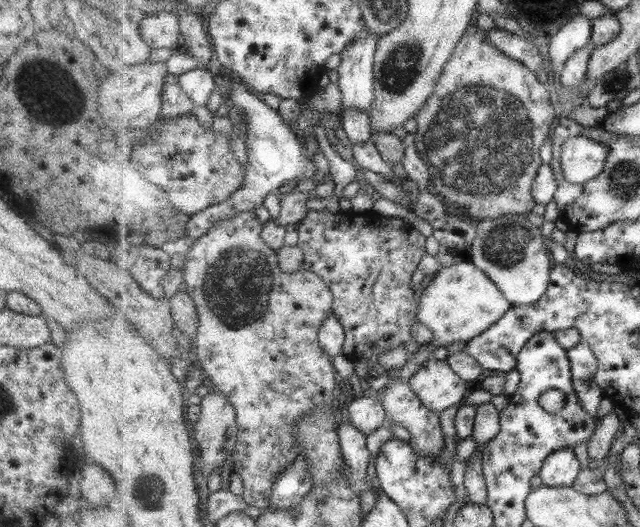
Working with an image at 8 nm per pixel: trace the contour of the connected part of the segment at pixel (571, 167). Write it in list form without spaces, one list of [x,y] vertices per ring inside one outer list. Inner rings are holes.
[[[587,136],[568,138],[562,144],[561,151],[562,171],[571,183],[588,183],[606,168],[609,148]]]

